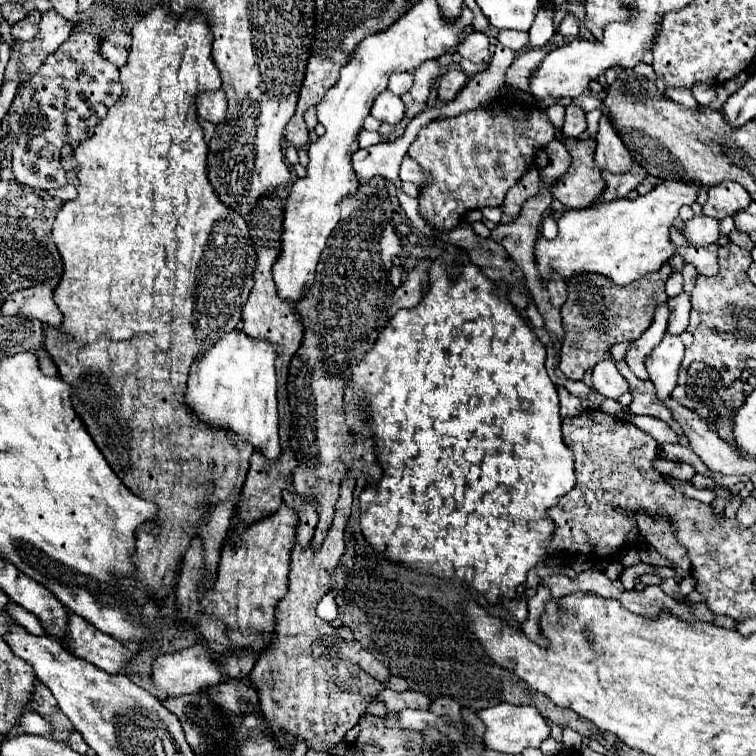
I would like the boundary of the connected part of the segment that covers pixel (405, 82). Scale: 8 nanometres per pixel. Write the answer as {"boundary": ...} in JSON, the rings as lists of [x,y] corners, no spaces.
{"boundary":[[[404,72],[404,74],[392,74],[390,76],[390,84],[388,84],[388,90],[394,92],[396,96],[402,96],[410,90],[412,86],[412,74],[410,72]]]}

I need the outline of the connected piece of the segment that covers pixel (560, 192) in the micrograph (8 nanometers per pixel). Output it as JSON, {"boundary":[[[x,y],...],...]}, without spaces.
{"boundary":[[[566,136],[564,146],[572,156],[572,164],[568,172],[550,186],[550,194],[566,208],[588,208],[604,190],[604,180],[594,164],[596,142],[592,138],[582,142]]]}

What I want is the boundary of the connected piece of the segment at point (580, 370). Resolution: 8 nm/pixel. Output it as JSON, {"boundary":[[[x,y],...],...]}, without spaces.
{"boundary":[[[670,264],[656,272],[650,272],[628,286],[616,286],[602,274],[582,272],[568,278],[568,298],[560,308],[564,326],[564,348],[560,352],[560,370],[570,380],[582,380],[584,372],[594,368],[598,362],[608,360],[608,348],[618,342],[634,342],[640,338],[654,320],[658,304],[666,302],[664,284],[672,274]]]}

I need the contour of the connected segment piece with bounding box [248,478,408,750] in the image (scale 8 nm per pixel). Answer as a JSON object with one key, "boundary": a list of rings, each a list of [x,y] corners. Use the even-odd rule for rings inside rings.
{"boundary":[[[344,478],[340,484],[340,498],[336,502],[334,522],[322,542],[314,550],[312,544],[302,548],[300,544],[294,546],[290,552],[290,582],[288,594],[276,606],[276,628],[270,646],[258,658],[252,674],[248,680],[252,682],[254,690],[258,692],[260,710],[274,726],[276,734],[280,730],[288,730],[296,740],[308,740],[308,746],[314,750],[330,750],[340,740],[344,740],[346,732],[354,728],[354,724],[364,714],[368,702],[386,686],[396,692],[404,692],[408,684],[402,678],[392,678],[390,684],[382,684],[362,670],[354,670],[350,662],[344,658],[314,658],[312,656],[312,642],[316,638],[346,638],[352,640],[352,632],[342,628],[332,628],[326,620],[318,618],[316,604],[318,600],[330,590],[330,574],[338,564],[344,552],[344,526],[350,516],[352,508],[352,494],[354,494],[356,480]],[[280,630],[280,634],[278,634]]]}

